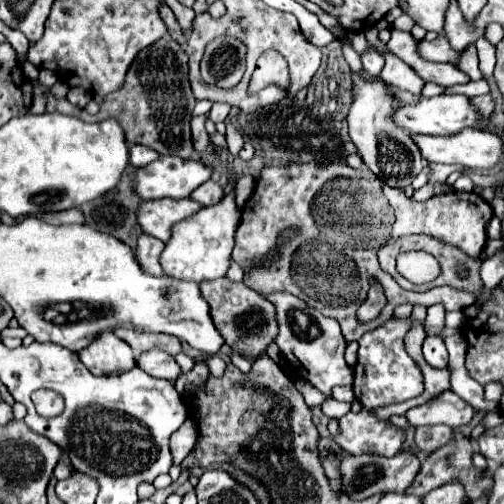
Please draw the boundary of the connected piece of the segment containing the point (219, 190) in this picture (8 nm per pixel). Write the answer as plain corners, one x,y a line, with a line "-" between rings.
207,181
207,185
201,185
201,189
195,189
195,193
191,195
191,199
199,201
199,203
205,205
205,207
219,203
223,197
225,197
225,191
223,191
223,187
221,187
219,183
215,183
215,181

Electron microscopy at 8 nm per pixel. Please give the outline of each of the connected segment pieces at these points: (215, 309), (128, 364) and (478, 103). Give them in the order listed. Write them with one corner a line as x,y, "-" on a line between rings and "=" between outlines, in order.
227,277
219,281
203,281
201,283
201,293
205,301
211,307
211,319
217,327
217,331
223,335
225,343
241,353
243,357
257,359
261,357
271,343
275,343
275,337
279,333
279,323
275,315
275,305
267,301
263,295
257,291
249,289
243,283
233,283
=
103,333
103,337
97,337
95,345
89,345
79,353
79,359
93,375
117,375
137,365
131,347
115,333
=
487,93
487,95
479,95
479,97
475,97
475,99
471,99
473,101
473,105
487,117
487,115
491,115
493,113
493,109
495,109
495,101
493,101
493,97
491,97
491,93

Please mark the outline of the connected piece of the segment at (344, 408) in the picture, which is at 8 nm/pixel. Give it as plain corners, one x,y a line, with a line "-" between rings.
329,397
329,399
325,399
325,403
321,405
321,409
323,409
323,413
325,413
327,417
341,419
343,415
347,415
347,413
351,411
351,403
341,403
341,401

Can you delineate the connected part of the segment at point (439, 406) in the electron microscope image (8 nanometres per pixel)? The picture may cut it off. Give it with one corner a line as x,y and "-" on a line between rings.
445,391
437,395
435,399
427,401
421,407
413,407
407,411
407,421
413,427
423,427
423,425
449,425
449,427
461,427
467,425
473,417
473,407
463,401
459,395
453,391

